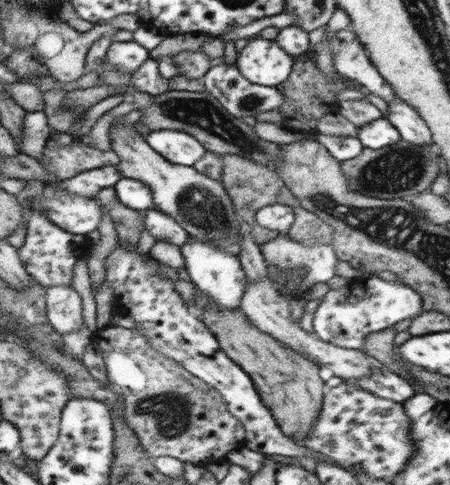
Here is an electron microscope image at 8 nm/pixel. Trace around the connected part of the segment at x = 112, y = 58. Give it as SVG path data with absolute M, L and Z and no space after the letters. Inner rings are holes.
M134 40L111 42L102 70L134 72L148 58L150 58L149 51Z

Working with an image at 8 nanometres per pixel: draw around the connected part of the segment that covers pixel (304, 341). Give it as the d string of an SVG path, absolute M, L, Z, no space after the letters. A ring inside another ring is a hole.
M270 278L253 284L247 282L240 308L252 320L252 324L258 326L262 332L274 336L278 342L282 342L284 346L288 346L294 352L316 360L321 366L329 366L333 369L335 376L344 381L348 380L348 378L360 380L360 378L366 378L368 374L378 374L378 370L384 372L386 366L378 359L368 355L368 353L364 353L360 349L347 349L336 346L320 339L316 333L308 333L303 330L296 321L292 320L289 299L276 290L274 282Z

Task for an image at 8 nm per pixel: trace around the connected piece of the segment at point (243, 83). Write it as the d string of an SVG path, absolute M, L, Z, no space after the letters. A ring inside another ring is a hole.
M222 63L212 67L203 76L202 83L205 86L205 90L210 92L214 98L217 98L228 113L240 118L243 118L243 116L256 118L260 113L267 113L277 109L285 100L284 94L277 87L262 86L261 84L250 82L245 75L238 71L236 64L227 65Z

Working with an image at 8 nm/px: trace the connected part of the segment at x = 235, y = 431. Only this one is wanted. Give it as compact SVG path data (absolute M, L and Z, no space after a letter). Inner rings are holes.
M116 325L106 326L93 333L92 343L96 343L102 351L108 380L119 388L123 396L124 420L138 436L142 448L149 457L172 456L185 463L206 466L208 463L225 460L228 452L240 448L244 443L244 426L231 412L228 412L227 404L220 392L204 380L194 376L188 369L184 369L174 359L154 349L140 331Z

